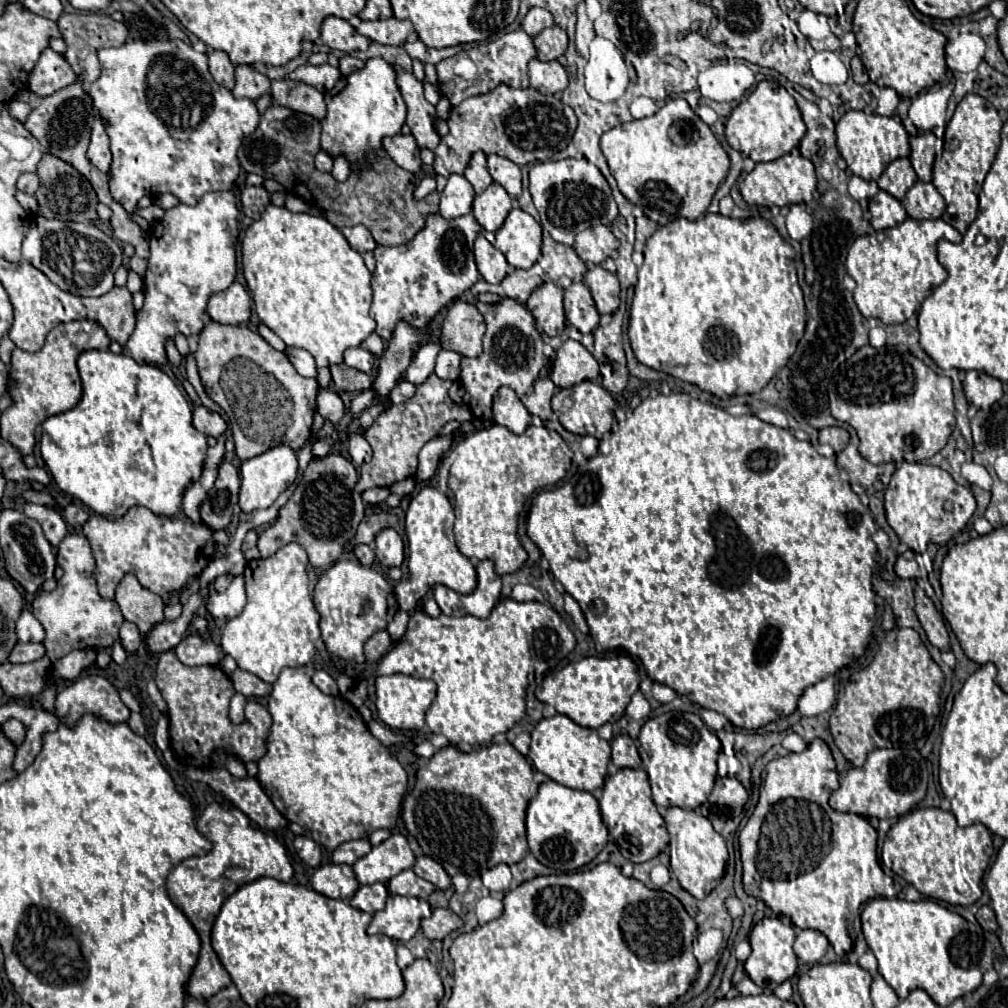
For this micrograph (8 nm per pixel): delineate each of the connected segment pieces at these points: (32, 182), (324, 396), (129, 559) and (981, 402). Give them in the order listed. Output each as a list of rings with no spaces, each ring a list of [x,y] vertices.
[[[23,173],[23,175],[17,179],[17,189],[33,195],[33,193],[39,189],[39,175],[37,175],[37,173]]]
[[[321,389],[317,395],[317,413],[321,413],[325,419],[337,423],[343,415],[343,403],[335,391]]]
[[[131,507],[127,515],[117,519],[91,515],[83,525],[83,535],[91,543],[97,561],[99,595],[105,599],[113,599],[115,587],[125,573],[133,573],[149,591],[161,597],[169,595],[197,577],[215,555],[215,541],[207,525],[195,525],[187,517],[159,517],[145,507]]]
[[[967,371],[963,379],[963,393],[969,405],[977,409],[987,409],[991,403],[997,403],[1003,395],[1003,383],[979,373],[979,371]]]

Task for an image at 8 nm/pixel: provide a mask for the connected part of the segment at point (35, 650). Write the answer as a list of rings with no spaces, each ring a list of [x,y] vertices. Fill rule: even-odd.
[[[17,643],[9,655],[11,663],[31,663],[45,655],[43,643]]]

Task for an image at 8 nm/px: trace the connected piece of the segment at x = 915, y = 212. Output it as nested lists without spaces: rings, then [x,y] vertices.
[[[917,181],[903,197],[901,205],[913,219],[939,219],[945,211],[945,199],[939,195],[933,183],[925,181]]]

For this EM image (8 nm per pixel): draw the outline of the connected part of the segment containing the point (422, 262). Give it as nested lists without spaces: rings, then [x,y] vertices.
[[[431,213],[425,219],[425,227],[409,243],[399,247],[375,247],[377,269],[371,279],[371,317],[377,321],[375,333],[381,339],[389,341],[399,321],[407,321],[413,327],[427,327],[447,303],[463,297],[463,293],[479,281],[473,259],[473,241],[479,233],[481,225],[471,213],[451,221]]]

